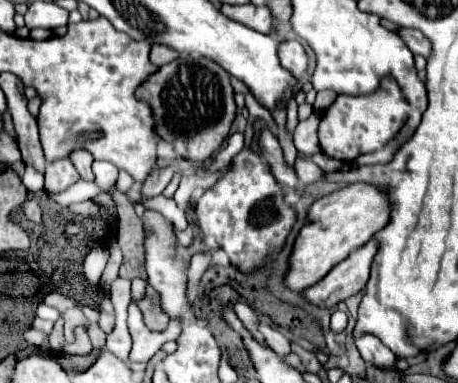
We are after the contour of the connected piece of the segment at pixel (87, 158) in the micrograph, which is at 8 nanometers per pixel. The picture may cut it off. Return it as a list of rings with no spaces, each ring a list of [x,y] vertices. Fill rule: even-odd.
[[[76,149],[76,151],[72,151],[72,153],[70,153],[70,159],[72,159],[72,163],[76,165],[76,169],[78,169],[78,173],[82,175],[82,179],[86,179],[86,181],[92,181],[92,179],[94,179],[92,169],[90,169],[90,165],[92,165],[92,155],[90,155],[86,149]]]

